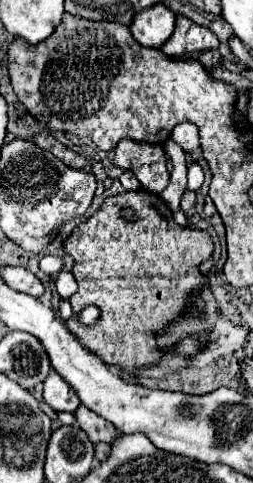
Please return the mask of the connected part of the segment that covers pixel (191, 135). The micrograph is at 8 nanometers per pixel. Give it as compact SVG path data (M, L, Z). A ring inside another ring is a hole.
M180 123L174 131L172 131L172 139L184 149L184 151L196 151L200 147L200 135L198 135L198 127L192 123Z

